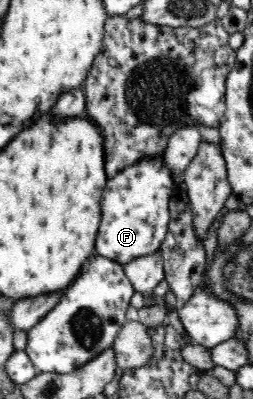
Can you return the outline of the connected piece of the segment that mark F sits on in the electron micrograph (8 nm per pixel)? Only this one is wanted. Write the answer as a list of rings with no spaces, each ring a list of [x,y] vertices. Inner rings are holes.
[[[164,152],[140,157],[114,176],[109,176],[100,201],[102,218],[94,254],[126,264],[159,249],[169,227],[169,203],[176,185]]]

